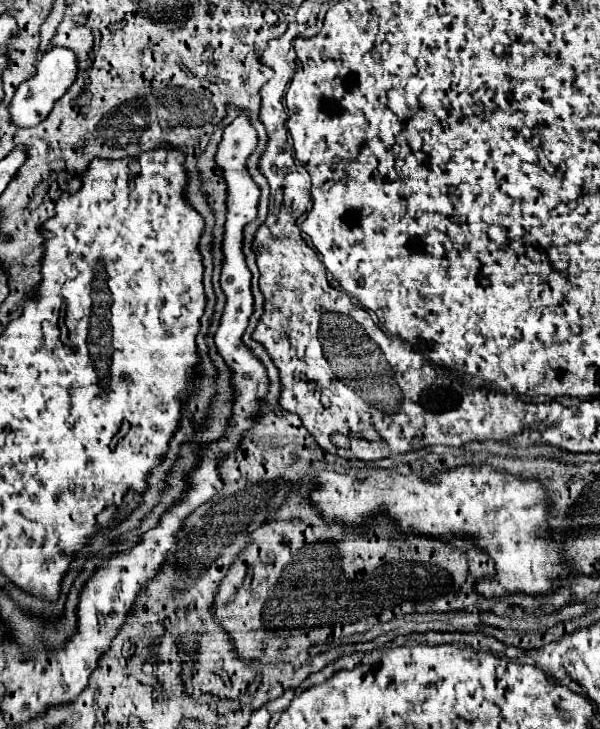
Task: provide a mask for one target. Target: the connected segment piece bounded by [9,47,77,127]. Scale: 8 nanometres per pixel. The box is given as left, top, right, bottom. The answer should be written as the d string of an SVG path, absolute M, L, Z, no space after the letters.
M55 47L49 49L43 59L37 63L37 71L31 79L23 81L17 89L15 95L11 99L9 105L9 113L11 113L11 123L15 127L35 127L39 125L49 111L53 109L53 103L69 89L69 85L75 81L75 73L77 73L77 65L75 65L75 55L69 49L63 47Z

